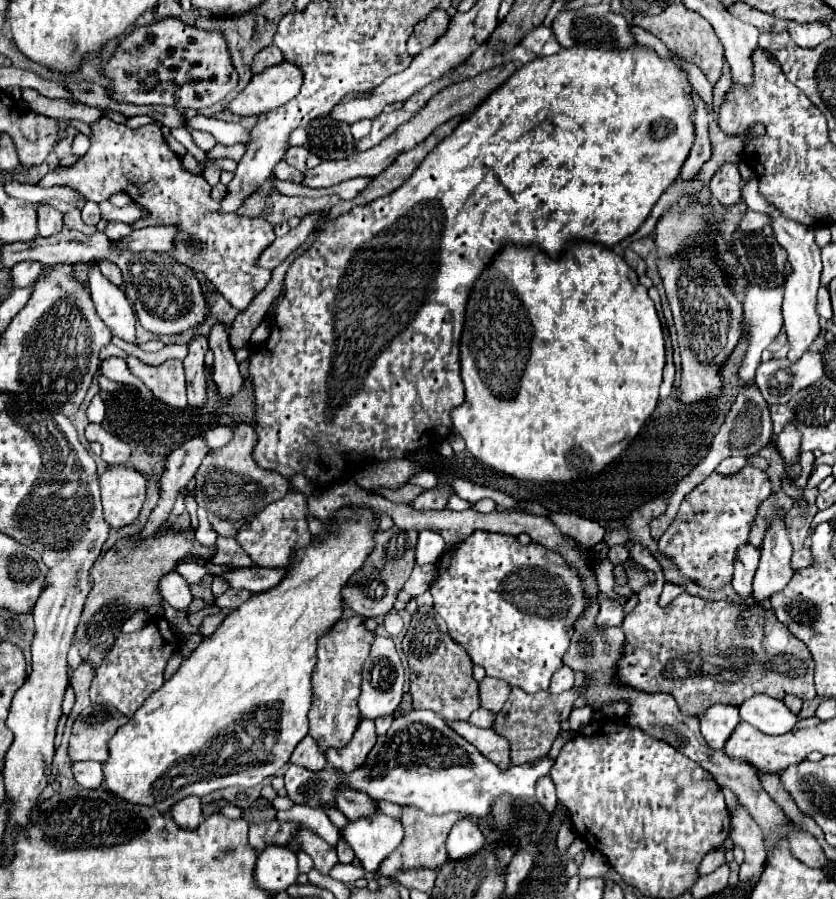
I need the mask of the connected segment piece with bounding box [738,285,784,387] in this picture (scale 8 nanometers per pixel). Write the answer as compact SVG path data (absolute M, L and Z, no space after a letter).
M778 285L776 289L772 287L750 287L748 293L744 295L744 317L742 317L742 331L744 331L744 339L748 341L748 349L744 355L744 361L738 369L738 379L742 381L744 387L748 387L754 381L754 373L756 367L760 365L760 355L762 351L776 339L776 335L780 333L783 327L782 303L784 295L784 285Z

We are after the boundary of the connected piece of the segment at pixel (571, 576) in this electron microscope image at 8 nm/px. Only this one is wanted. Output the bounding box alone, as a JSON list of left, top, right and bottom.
[430,531,590,693]

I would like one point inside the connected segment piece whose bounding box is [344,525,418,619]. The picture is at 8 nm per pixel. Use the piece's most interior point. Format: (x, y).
(373, 591)

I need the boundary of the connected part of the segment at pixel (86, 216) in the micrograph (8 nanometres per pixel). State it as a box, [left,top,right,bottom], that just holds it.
[82,203,100,225]

